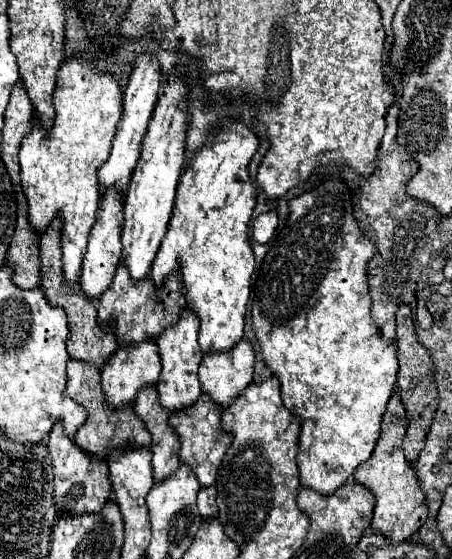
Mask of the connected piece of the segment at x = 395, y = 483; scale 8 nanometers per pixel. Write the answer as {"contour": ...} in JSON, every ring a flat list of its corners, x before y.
{"contour":[[394,391,390,401,388,401,388,409,386,409,384,419,382,419,380,439,376,443,372,457,366,463,362,463,360,469,354,471,354,477,362,485,372,489,376,495,374,519,370,525,372,531,384,533,392,543,400,543,400,541,408,539,416,529,420,529,424,525,424,521,428,517,428,505,426,505,424,491,420,489,416,469,404,457,404,449,402,449,402,439,406,435,406,427,408,427,408,415,406,415,406,409,402,405,400,393]]}

